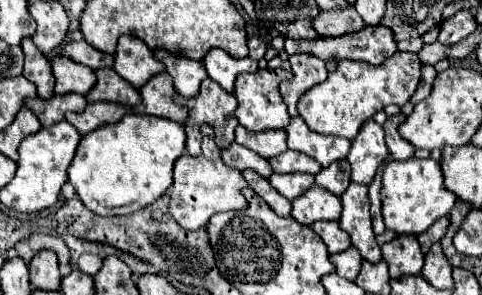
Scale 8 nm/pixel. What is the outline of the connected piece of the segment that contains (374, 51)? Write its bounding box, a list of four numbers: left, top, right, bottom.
[285,25,397,65]

